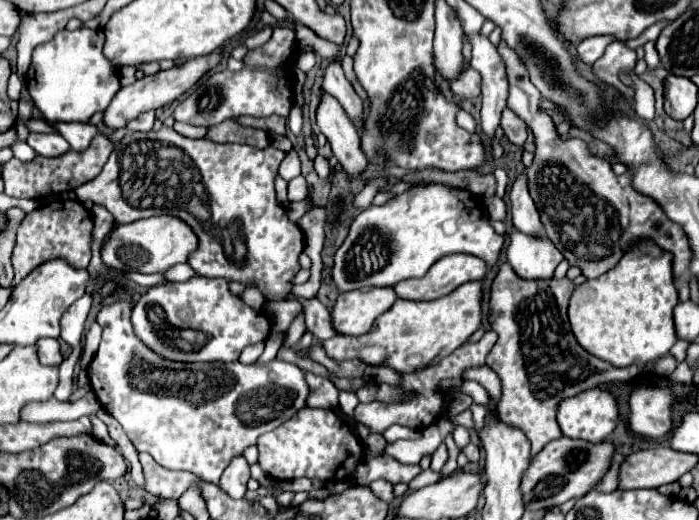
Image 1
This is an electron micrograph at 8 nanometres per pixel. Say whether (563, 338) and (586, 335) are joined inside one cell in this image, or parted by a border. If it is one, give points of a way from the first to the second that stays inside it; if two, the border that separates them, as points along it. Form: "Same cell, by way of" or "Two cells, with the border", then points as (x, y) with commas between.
Two cells, with the border (571, 298), (568, 305), (568, 317), (577, 342), (593, 356), (606, 360), (609, 364), (614, 364)

